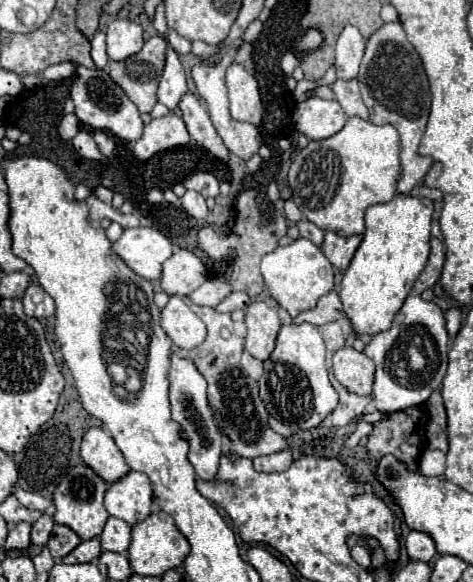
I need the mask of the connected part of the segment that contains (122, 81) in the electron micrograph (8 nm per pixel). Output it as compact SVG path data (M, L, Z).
M161 36L147 40L143 50L121 62L109 62L109 76L125 90L139 112L151 112L157 102L157 84L165 64L167 42Z

